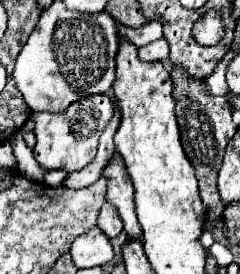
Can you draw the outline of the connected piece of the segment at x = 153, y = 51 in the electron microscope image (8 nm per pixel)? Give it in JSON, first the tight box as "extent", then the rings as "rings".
{"extent":[139,38,169,64],"rings":[[[159,38],[159,40],[147,44],[147,46],[143,46],[139,50],[139,58],[143,62],[163,62],[163,64],[169,64],[167,56],[169,56],[169,46],[167,46],[165,38]]]}

